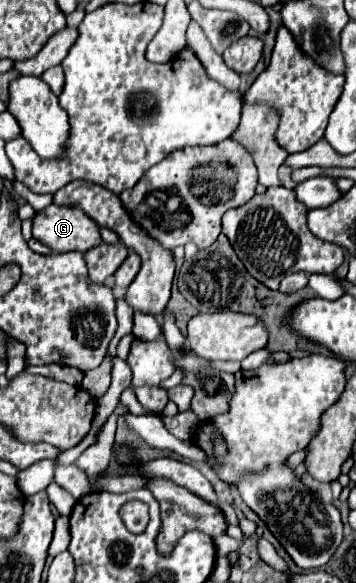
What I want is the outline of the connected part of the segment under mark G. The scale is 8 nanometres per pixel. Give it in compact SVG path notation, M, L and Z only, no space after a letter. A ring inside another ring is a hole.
M56 204L34 216L32 234L54 252L86 252L102 242L98 224L80 208Z

